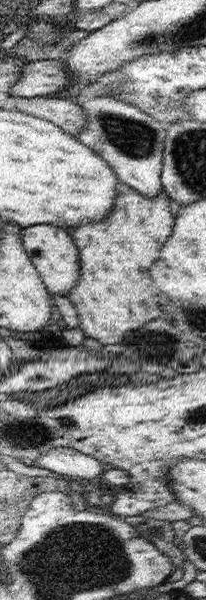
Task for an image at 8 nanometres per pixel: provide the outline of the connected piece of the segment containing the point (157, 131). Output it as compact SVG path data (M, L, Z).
M114 95L93 97L87 101L79 99L88 115L87 127L78 137L94 150L102 152L122 181L138 188L144 196L160 195L164 191L161 180L163 168L165 134L168 126L145 112L134 103L119 99Z

